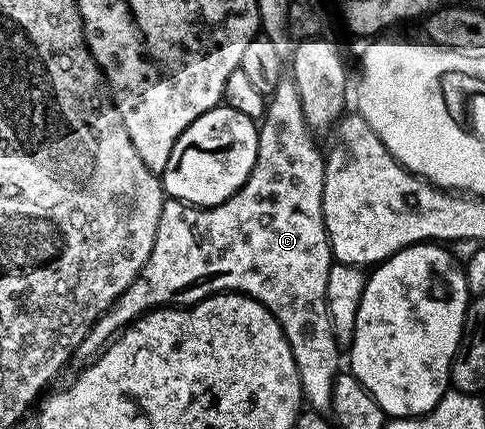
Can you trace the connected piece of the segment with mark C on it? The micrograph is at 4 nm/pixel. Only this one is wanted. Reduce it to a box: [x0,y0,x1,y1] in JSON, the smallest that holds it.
[72,75,340,413]

